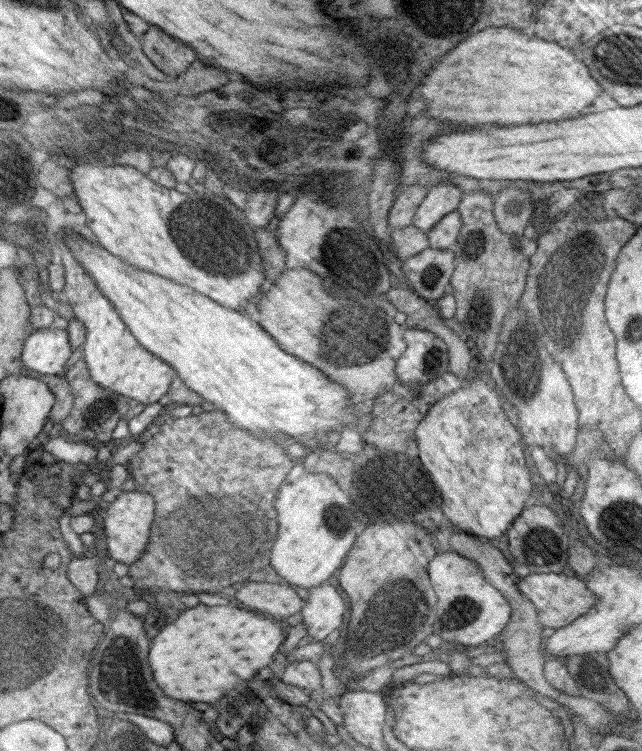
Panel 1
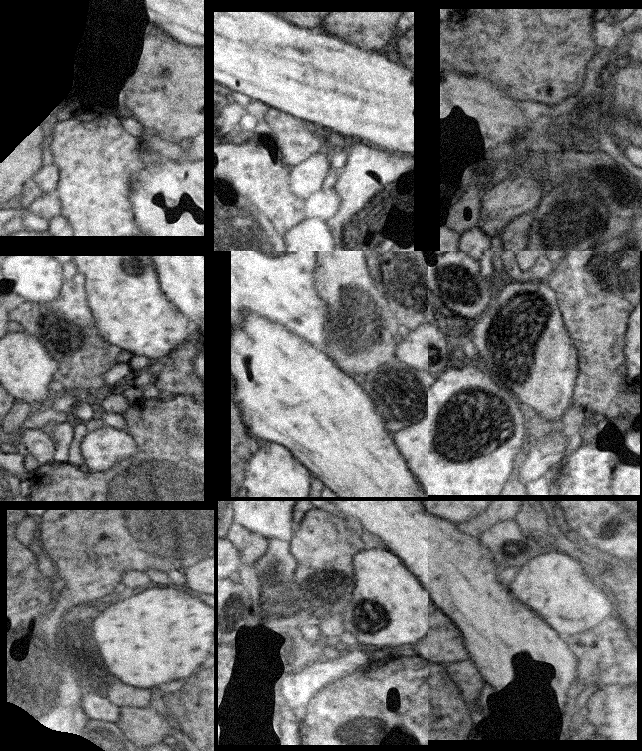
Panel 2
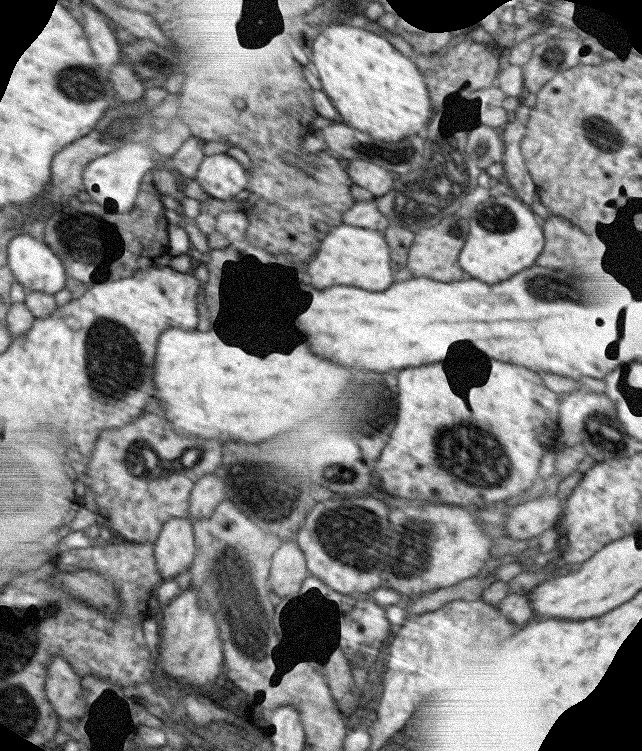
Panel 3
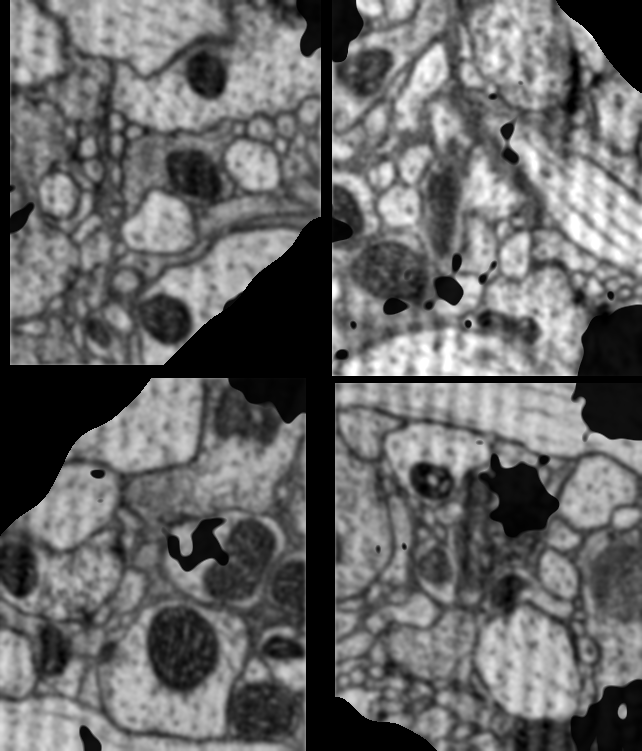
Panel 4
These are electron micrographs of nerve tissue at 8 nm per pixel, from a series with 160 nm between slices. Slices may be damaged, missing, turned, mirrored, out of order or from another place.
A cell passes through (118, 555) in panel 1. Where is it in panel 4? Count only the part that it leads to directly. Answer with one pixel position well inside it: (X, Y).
(58, 194)

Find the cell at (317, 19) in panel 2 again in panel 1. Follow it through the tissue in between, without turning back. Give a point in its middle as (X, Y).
(171, 56)

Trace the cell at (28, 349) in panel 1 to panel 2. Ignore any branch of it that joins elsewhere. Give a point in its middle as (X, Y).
(36, 275)

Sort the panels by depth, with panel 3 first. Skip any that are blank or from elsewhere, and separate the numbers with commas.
3, 4, 2, 1

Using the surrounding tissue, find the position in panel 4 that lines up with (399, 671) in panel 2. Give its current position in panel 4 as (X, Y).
(359, 477)

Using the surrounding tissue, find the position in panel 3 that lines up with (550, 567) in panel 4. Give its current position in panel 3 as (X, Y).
(382, 180)

